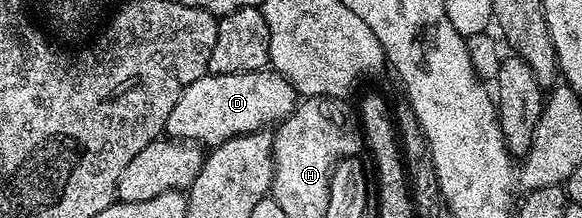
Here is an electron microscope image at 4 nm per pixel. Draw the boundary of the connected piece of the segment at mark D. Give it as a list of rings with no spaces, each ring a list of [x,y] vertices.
[[[274,69],[230,75],[207,73],[183,89],[183,97],[179,97],[175,109],[171,109],[171,117],[167,117],[165,135],[212,149],[236,135],[280,124],[293,114],[298,102],[299,94],[291,81]]]

